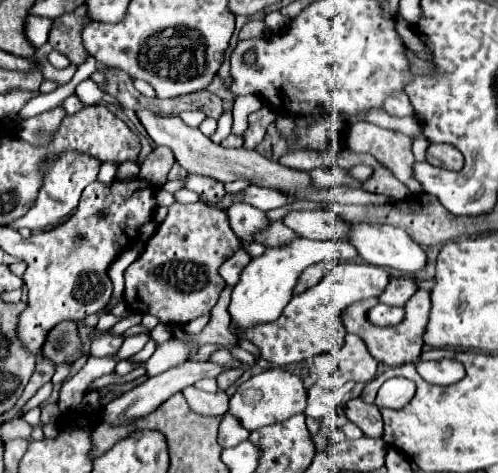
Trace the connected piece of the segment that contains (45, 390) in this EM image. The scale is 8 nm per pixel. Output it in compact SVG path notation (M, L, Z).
M53 382L43 384L43 386L37 390L37 394L35 394L27 404L25 404L25 412L31 410L31 408L35 408L35 406L39 406L41 402L45 402L45 400L51 396L51 392L53 392Z

